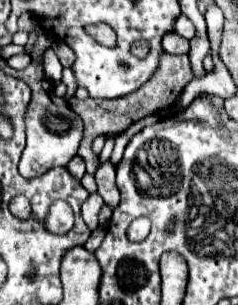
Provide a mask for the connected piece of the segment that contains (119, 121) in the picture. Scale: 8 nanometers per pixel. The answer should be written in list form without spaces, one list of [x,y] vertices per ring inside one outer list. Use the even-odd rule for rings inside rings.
[[[160,53],[160,63],[158,63],[158,69],[154,71],[154,75],[150,77],[150,81],[146,81],[138,91],[130,93],[130,95],[124,95],[124,97],[116,97],[116,99],[76,99],[72,97],[68,101],[70,109],[74,113],[78,113],[86,125],[86,133],[84,133],[84,139],[82,139],[82,145],[78,149],[78,155],[84,157],[86,161],[86,171],[90,175],[96,173],[100,161],[98,157],[94,155],[92,151],[92,141],[98,137],[98,135],[108,135],[108,133],[122,133],[126,127],[130,127],[132,123],[136,123],[138,119],[150,115],[150,113],[156,113],[164,107],[170,107],[178,101],[178,95],[182,93],[184,85],[192,79],[192,65],[190,65],[190,57],[188,55],[172,55],[172,53]]]

